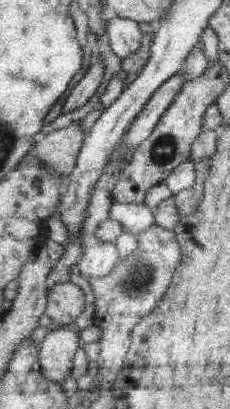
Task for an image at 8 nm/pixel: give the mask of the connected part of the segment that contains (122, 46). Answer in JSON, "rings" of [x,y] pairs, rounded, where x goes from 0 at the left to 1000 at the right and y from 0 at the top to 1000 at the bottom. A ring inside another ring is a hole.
{"rings":[[[526,39],[474,49],[465,86],[487,103],[496,130],[543,149],[561,147],[570,134],[604,130],[626,110],[630,81],[604,56]]]}

